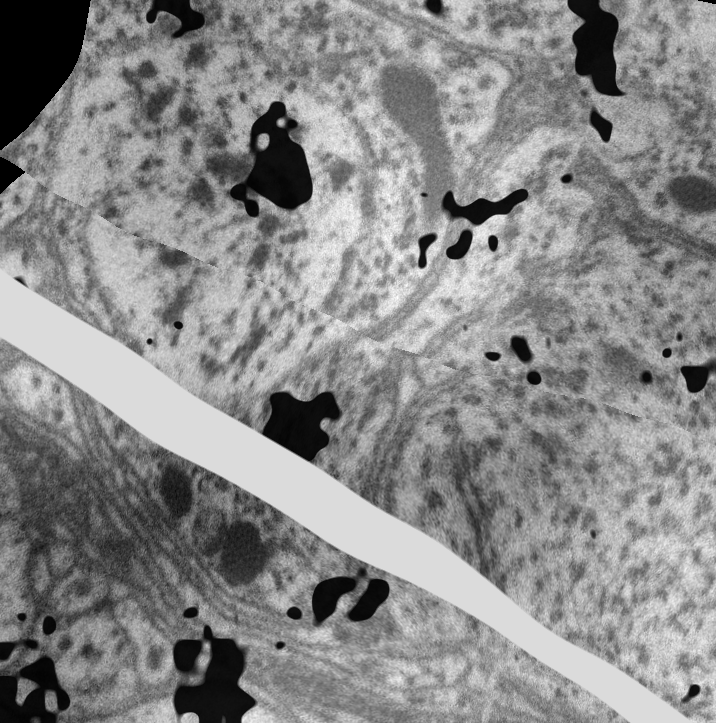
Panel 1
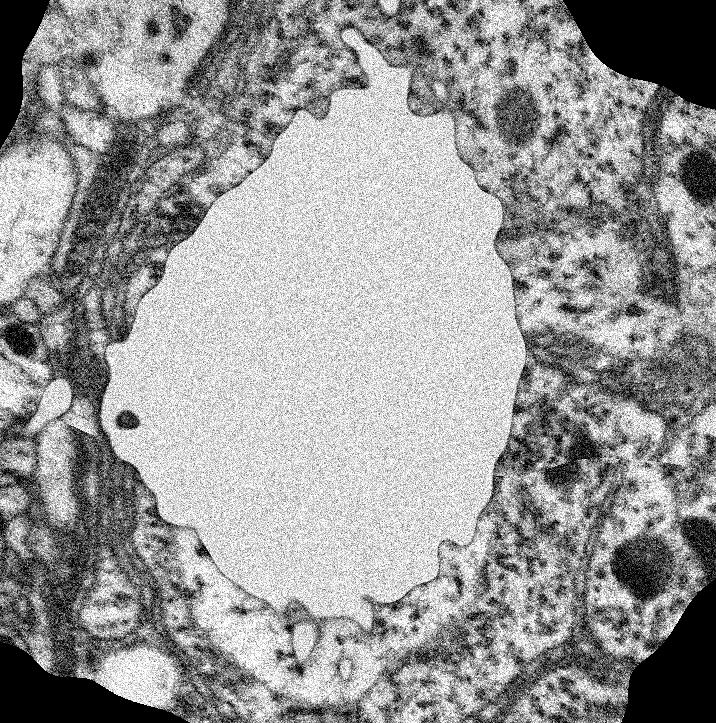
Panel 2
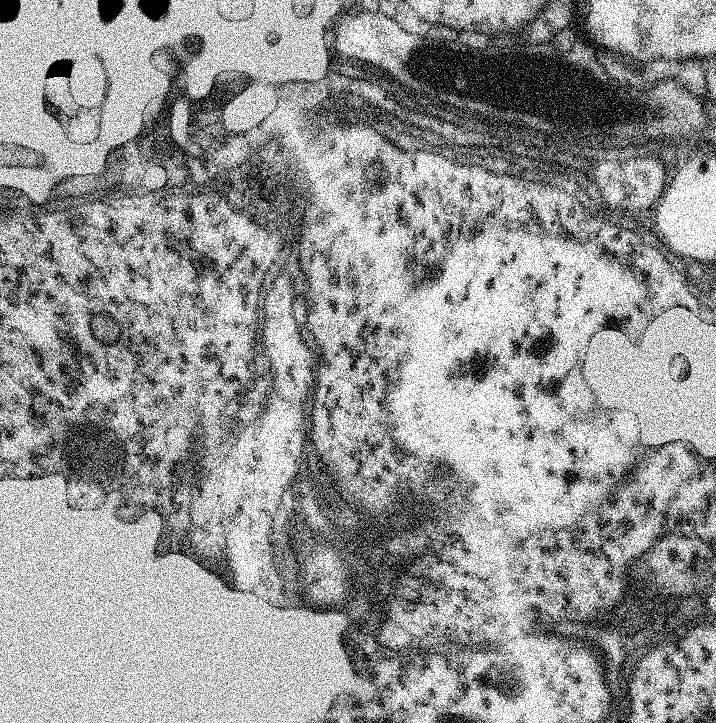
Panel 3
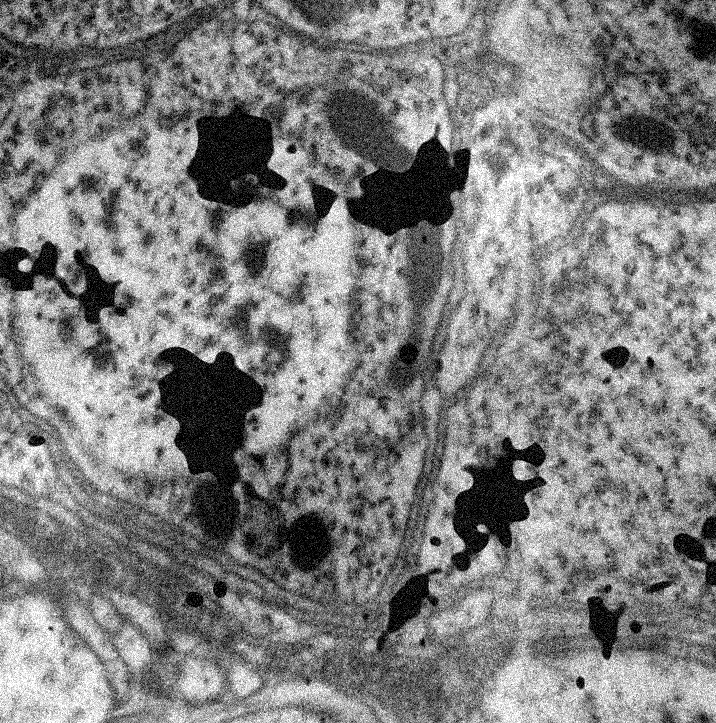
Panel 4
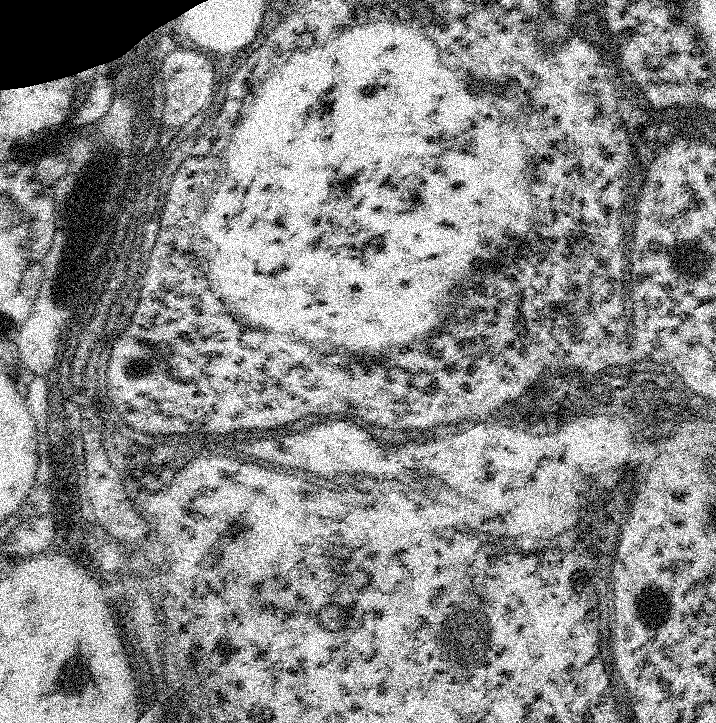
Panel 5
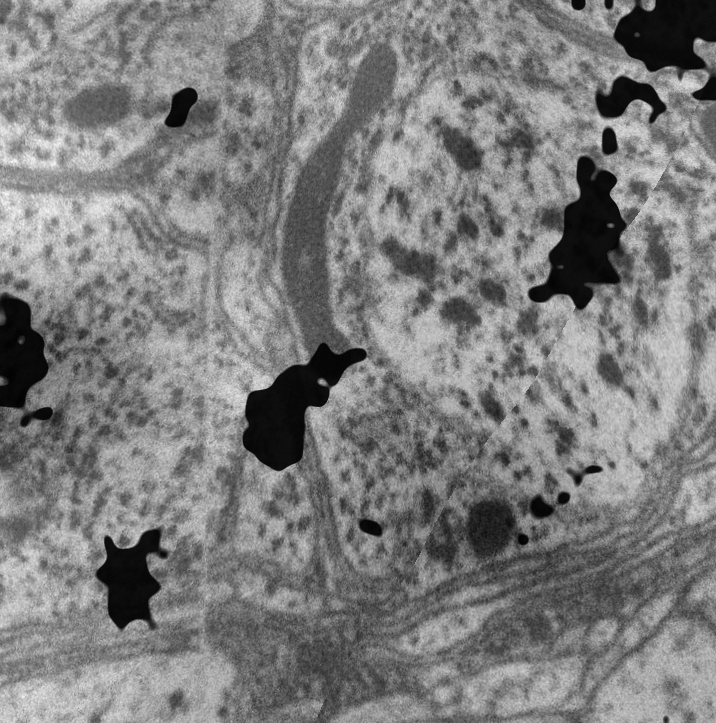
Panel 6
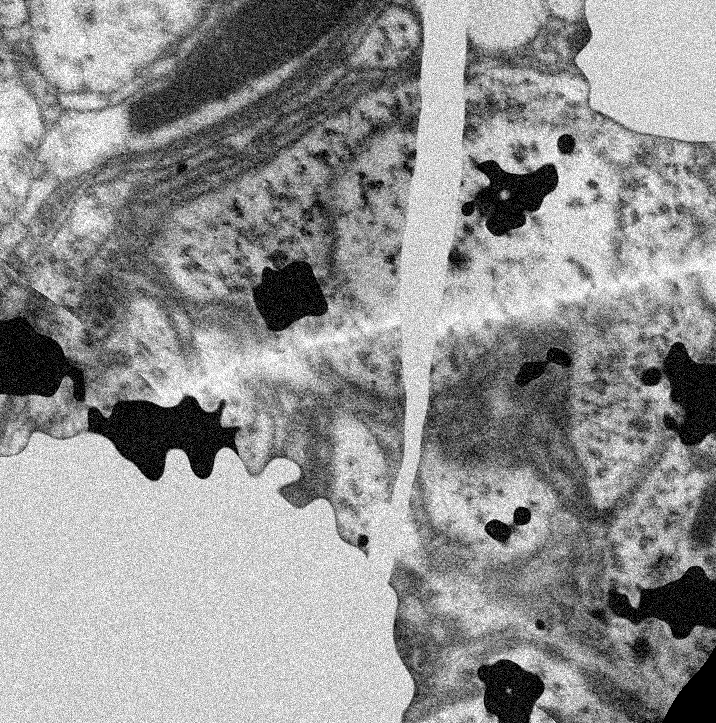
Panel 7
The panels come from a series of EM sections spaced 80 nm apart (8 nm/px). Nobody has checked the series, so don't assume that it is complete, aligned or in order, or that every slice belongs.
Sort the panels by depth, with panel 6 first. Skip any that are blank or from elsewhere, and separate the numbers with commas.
6, 4, 1, 2, 5, 3, 7

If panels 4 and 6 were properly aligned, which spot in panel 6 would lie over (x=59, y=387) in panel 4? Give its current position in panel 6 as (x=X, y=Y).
(x=659, y=415)

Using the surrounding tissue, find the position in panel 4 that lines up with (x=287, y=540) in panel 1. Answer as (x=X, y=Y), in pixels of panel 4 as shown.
(x=353, y=516)

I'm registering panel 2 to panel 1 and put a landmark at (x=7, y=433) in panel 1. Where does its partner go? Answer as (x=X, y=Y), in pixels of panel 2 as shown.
(x=51, y=612)

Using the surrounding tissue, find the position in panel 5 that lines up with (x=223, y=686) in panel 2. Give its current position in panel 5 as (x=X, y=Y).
(x=291, y=24)

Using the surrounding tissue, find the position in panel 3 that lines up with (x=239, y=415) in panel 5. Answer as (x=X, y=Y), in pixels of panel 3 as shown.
(x=313, y=287)

